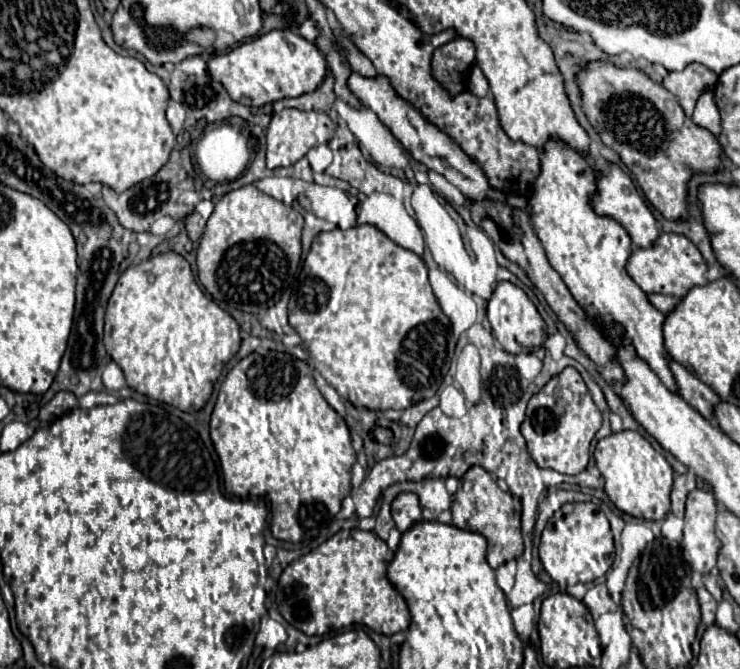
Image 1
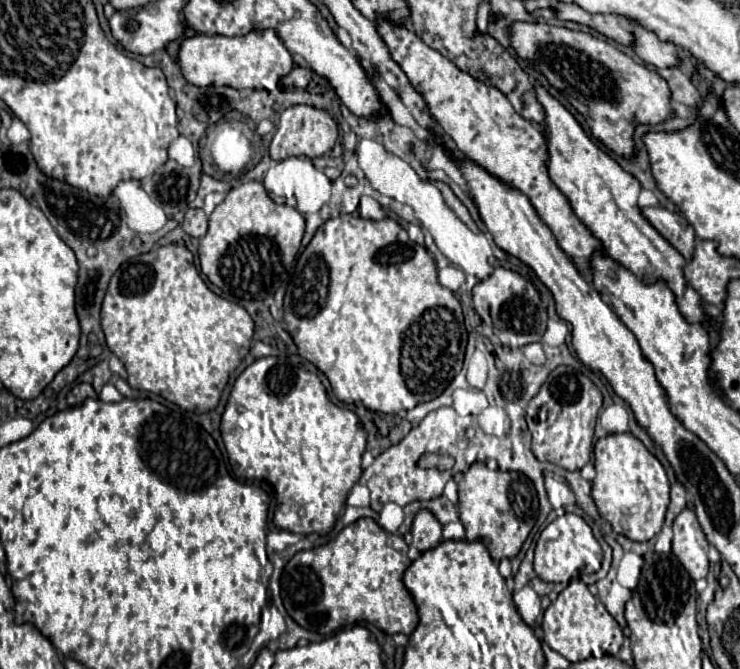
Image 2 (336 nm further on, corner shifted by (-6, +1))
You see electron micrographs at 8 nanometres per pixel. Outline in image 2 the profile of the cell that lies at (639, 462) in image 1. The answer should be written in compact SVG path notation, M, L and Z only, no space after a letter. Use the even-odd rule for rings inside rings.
M631 433L607 435L595 443L595 479L591 481L591 497L615 533L631 541L649 541L661 531L669 505L669 479L655 455Z

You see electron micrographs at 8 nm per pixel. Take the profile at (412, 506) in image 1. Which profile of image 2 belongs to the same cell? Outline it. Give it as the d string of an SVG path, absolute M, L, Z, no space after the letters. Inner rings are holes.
M423 509L417 513L413 521L411 535L413 535L413 547L419 553L425 553L443 541L443 527L439 521L435 521L435 515L431 511Z

